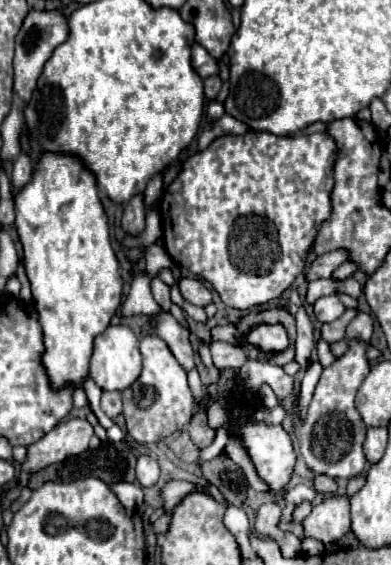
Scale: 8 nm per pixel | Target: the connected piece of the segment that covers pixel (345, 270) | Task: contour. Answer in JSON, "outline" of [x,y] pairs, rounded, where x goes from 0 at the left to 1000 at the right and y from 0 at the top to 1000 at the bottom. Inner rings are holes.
{"outline":[[[880,464],[875,471],[864,471],[859,478],[854,478],[854,485],[844,488],[849,496],[859,496],[859,499],[870,499],[870,496],[880,496],[880,492],[895,492],[905,481],[910,481],[910,467],[905,464]]]}

